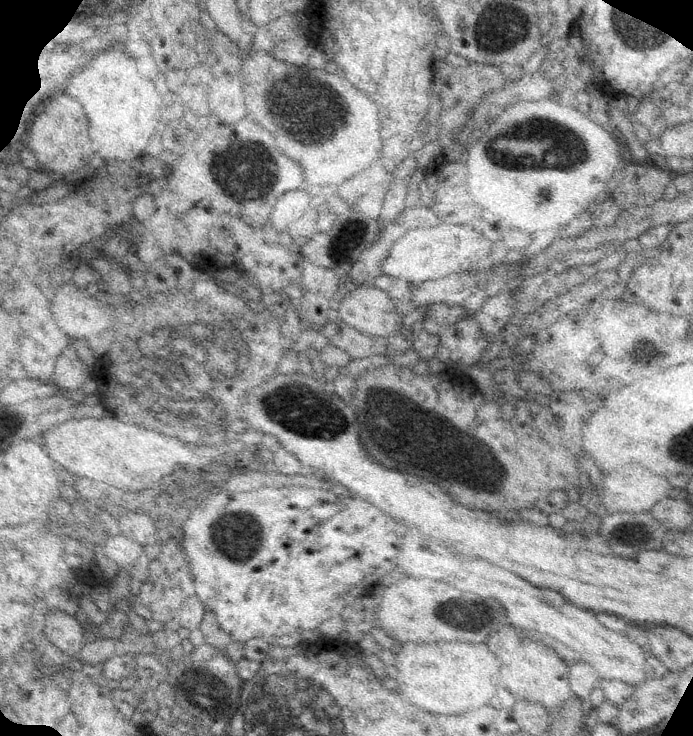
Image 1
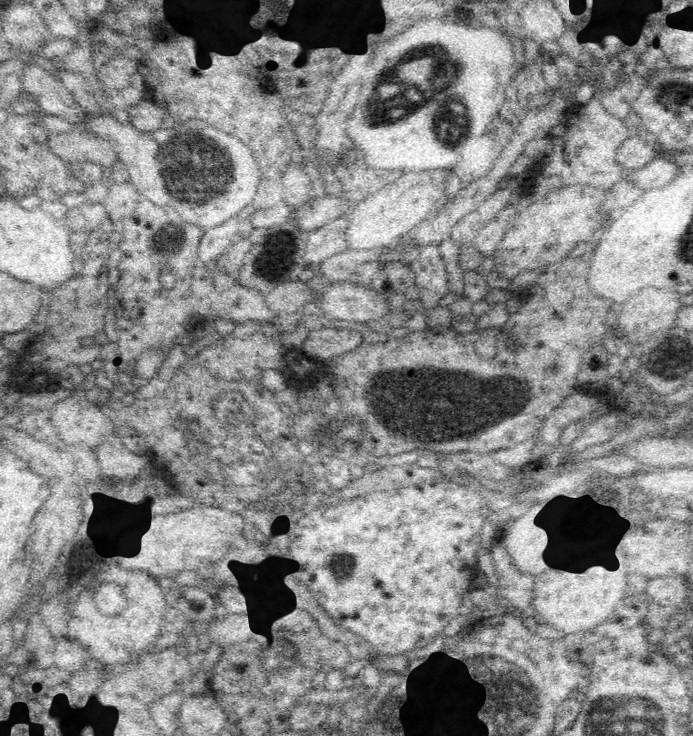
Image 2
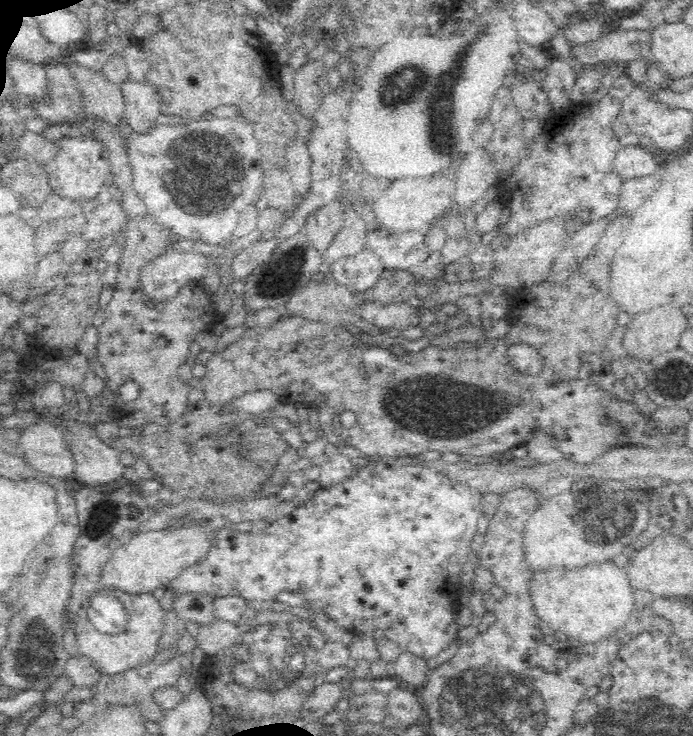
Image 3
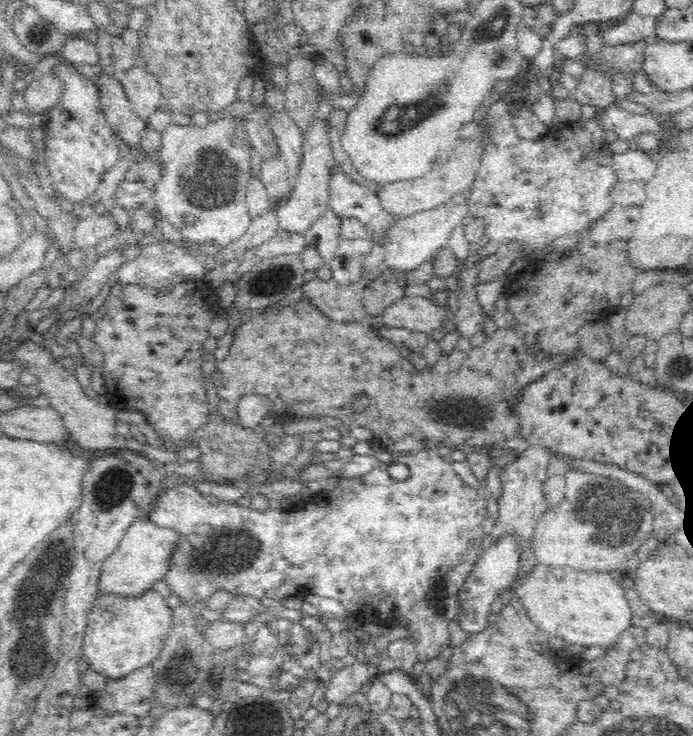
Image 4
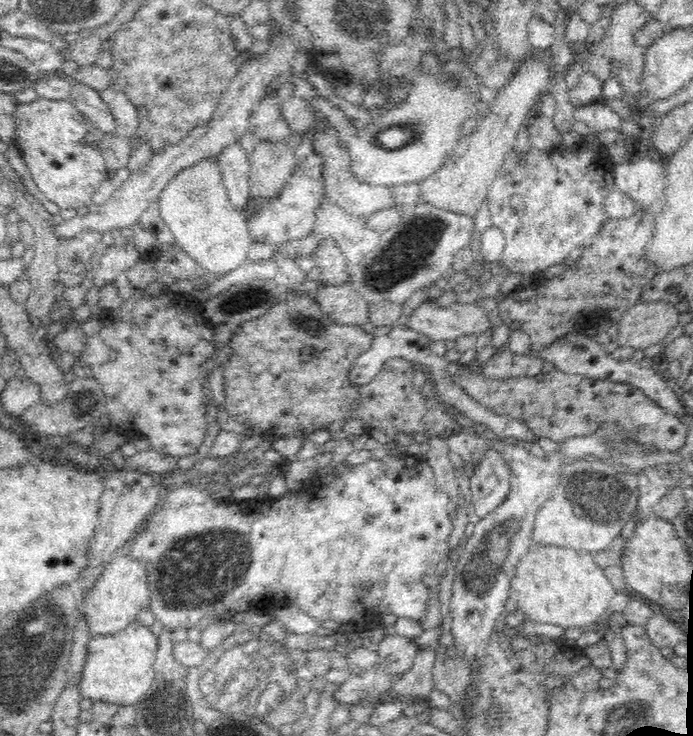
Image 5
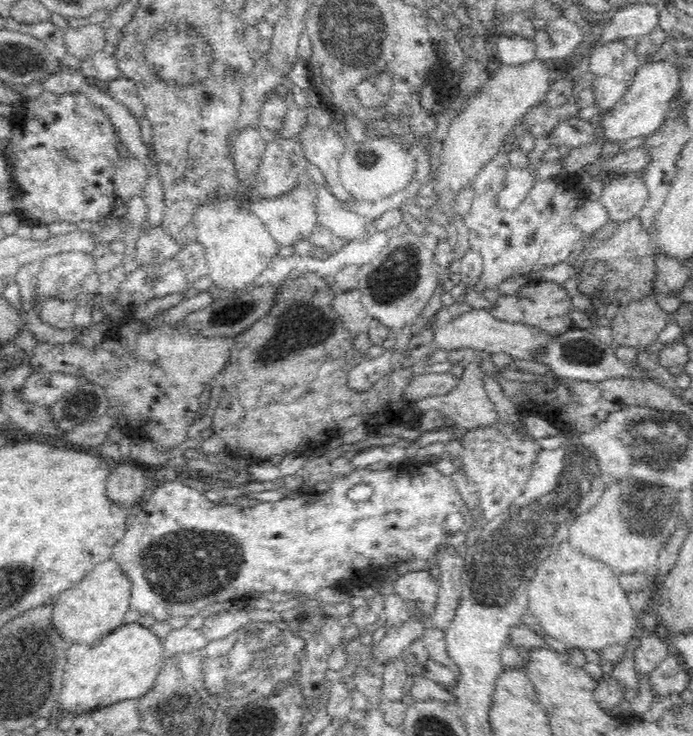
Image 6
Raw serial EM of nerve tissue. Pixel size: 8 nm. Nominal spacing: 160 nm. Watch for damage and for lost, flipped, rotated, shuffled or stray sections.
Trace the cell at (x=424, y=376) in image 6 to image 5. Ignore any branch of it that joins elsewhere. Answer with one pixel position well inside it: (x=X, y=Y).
(x=563, y=406)

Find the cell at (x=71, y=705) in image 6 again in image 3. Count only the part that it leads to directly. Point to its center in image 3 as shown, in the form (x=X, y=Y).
(x=112, y=655)

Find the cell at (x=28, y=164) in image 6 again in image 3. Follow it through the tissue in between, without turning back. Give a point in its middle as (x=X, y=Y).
(x=82, y=168)

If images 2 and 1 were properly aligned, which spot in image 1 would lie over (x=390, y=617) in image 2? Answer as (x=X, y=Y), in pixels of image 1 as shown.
(x=249, y=602)

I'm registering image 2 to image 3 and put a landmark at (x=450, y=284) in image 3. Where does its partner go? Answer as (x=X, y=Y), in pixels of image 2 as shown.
(x=447, y=280)

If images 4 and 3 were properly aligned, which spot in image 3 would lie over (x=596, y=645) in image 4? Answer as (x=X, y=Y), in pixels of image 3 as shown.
(x=596, y=633)

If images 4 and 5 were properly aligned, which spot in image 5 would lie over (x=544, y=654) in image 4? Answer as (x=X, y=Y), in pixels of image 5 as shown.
(x=542, y=642)

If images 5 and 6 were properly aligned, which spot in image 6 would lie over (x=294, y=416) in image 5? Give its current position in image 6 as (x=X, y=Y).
(x=282, y=430)

